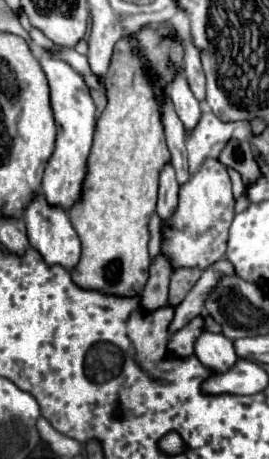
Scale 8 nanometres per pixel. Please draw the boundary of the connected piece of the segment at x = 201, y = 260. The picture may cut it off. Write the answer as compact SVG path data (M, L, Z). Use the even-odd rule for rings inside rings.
M206 159L202 163L202 167L180 187L178 193L178 205L174 209L174 213L162 221L160 229L162 229L162 255L170 261L172 269L180 269L180 267L196 267L196 269L206 269L210 265L214 265L216 261L220 261L226 253L226 241L228 241L228 229L230 223L234 219L234 197L232 197L232 185L230 185L230 177L226 167L216 161L216 159Z

